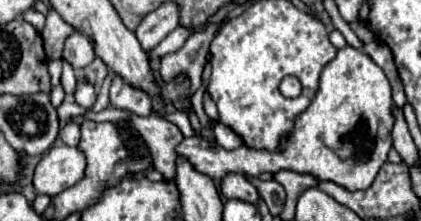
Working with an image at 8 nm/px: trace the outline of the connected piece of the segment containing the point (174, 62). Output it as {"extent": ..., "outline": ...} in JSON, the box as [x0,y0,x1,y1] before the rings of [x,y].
{"extent":[160,20,226,92],"outline":[[[226,20],[214,22],[214,24],[206,26],[200,32],[194,32],[178,52],[164,56],[162,64],[160,64],[162,80],[168,82],[168,80],[174,78],[174,74],[186,72],[190,76],[190,82],[192,82],[192,90],[190,92],[196,92],[202,86],[202,70],[204,70],[208,46],[210,46],[212,38],[216,36],[216,32],[224,24],[226,24]]]}

